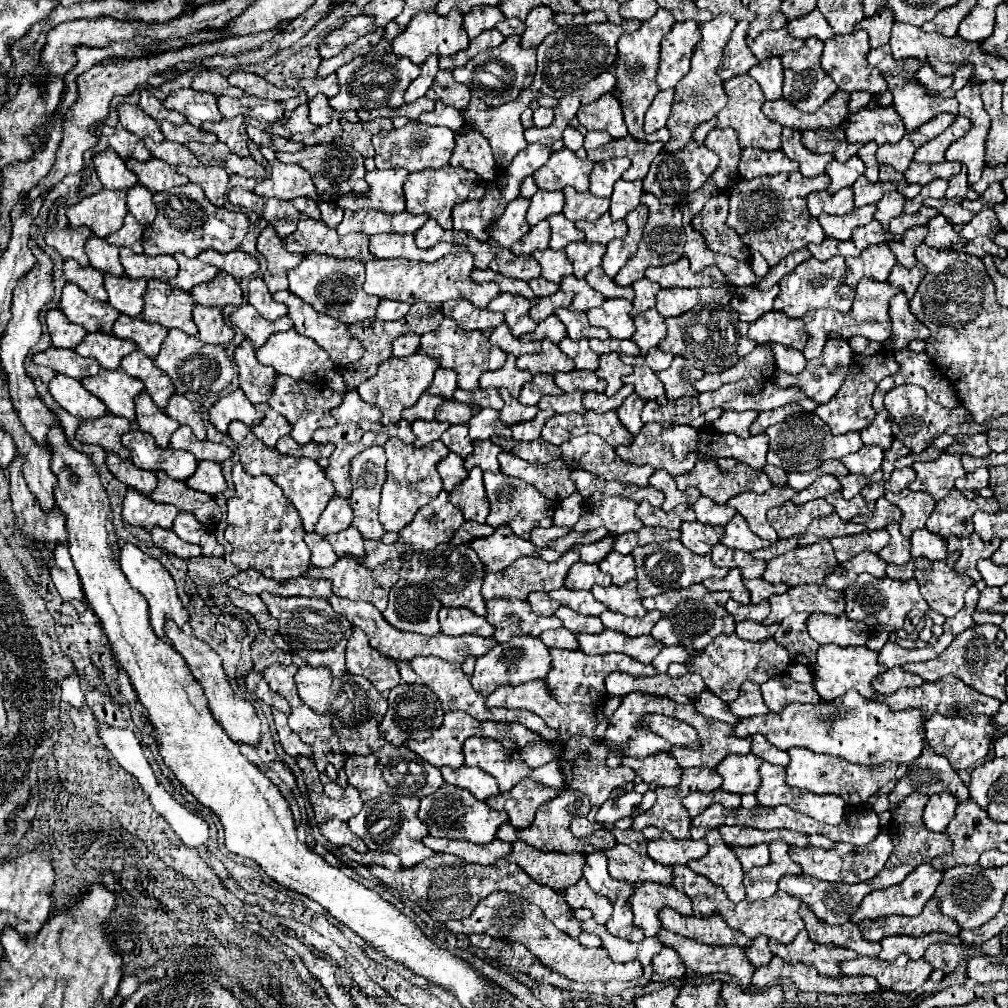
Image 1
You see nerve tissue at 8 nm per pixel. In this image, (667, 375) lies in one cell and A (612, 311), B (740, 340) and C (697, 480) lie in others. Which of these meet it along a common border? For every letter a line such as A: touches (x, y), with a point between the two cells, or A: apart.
A: apart
B: touches (689, 362)
C: apart

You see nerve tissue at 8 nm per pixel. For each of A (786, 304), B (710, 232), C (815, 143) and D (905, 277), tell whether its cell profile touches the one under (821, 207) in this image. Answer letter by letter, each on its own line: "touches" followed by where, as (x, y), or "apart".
A: apart
B: apart
C: apart
D: apart

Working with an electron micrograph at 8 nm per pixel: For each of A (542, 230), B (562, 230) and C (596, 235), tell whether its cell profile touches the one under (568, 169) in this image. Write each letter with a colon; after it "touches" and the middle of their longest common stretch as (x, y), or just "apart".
A: apart
B: apart
C: apart

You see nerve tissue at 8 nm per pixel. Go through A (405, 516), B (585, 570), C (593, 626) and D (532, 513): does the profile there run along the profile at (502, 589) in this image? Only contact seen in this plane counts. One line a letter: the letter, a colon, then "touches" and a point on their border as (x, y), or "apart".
A: apart
B: touches (568, 572)
C: apart
D: apart

